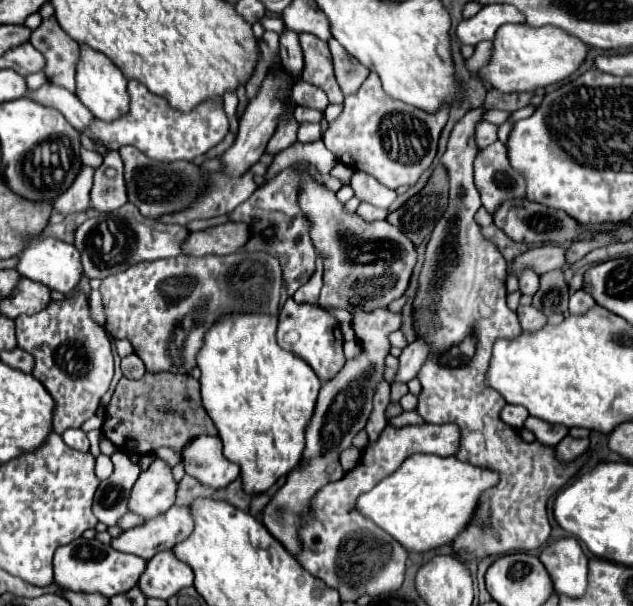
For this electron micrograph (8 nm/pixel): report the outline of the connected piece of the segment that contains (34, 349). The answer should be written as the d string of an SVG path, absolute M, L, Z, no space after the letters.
M75 293L65 301L51 301L47 309L35 315L21 315L17 323L17 343L35 357L33 377L39 379L55 399L55 433L81 427L95 415L101 397L113 379L113 353L107 331L97 325L89 313L85 295Z

